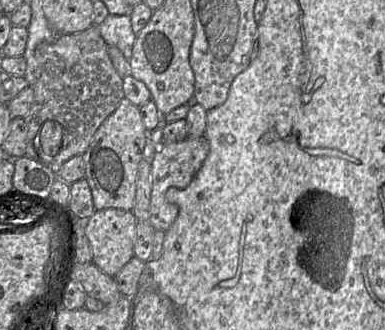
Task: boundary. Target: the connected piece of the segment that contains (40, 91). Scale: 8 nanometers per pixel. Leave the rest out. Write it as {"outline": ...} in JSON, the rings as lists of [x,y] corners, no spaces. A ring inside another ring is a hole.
{"outline":[[[97,25],[73,34],[61,34],[52,42],[41,42],[34,50],[36,70],[33,76],[34,100],[29,112],[23,117],[27,125],[26,156],[58,173],[70,158],[83,155],[95,132],[102,122],[110,116],[124,98],[123,77],[114,68],[108,54],[108,45],[101,37]],[[47,120],[54,120],[63,126],[63,140],[59,153],[55,156],[45,154],[40,142],[40,130]]]}

